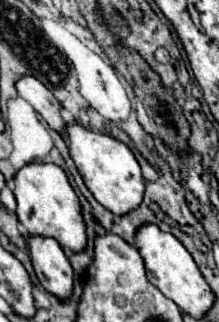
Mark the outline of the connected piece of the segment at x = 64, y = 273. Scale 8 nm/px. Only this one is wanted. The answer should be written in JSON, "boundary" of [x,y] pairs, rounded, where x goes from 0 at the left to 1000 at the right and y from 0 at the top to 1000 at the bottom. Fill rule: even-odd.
{"boundary":[[[132,730],[123,773],[178,879],[251,922],[306,929],[333,904],[333,835],[288,767],[251,742]]]}

